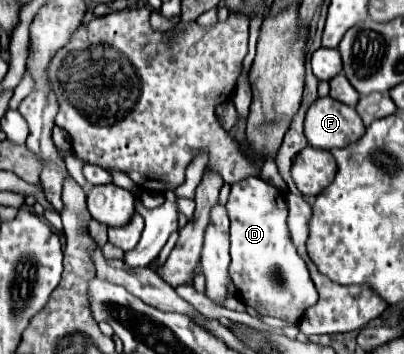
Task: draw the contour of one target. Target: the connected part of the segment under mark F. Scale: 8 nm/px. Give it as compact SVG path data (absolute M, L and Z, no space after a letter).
M317 98L305 116L305 136L313 148L345 148L365 134L355 108L333 98Z

